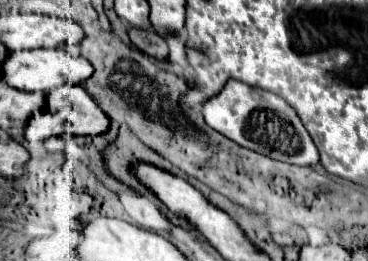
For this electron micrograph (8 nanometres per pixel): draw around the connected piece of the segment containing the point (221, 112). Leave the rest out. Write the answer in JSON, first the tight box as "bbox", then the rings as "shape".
{"bbox":[202,81,318,165],"shape":[[[228,81],[224,89],[204,103],[202,107],[206,123],[222,133],[224,137],[236,141],[242,147],[248,147],[256,153],[262,153],[270,159],[292,163],[292,165],[318,165],[318,149],[302,125],[300,117],[292,107],[286,105],[278,95],[262,89],[250,89],[242,81]]]}

